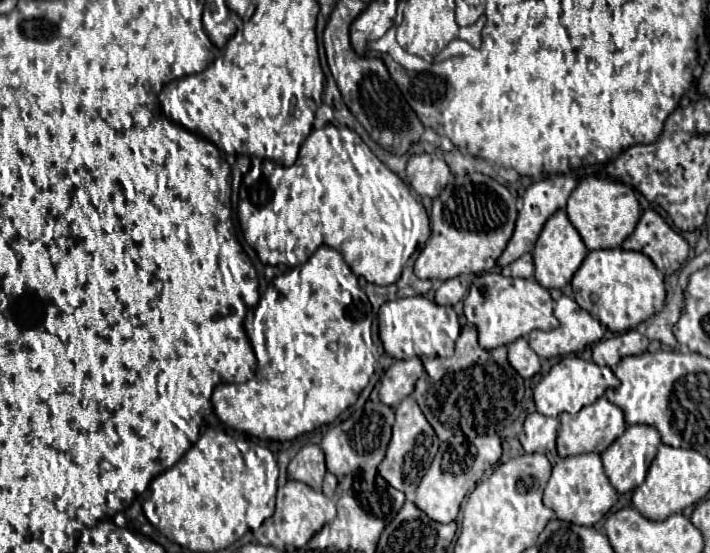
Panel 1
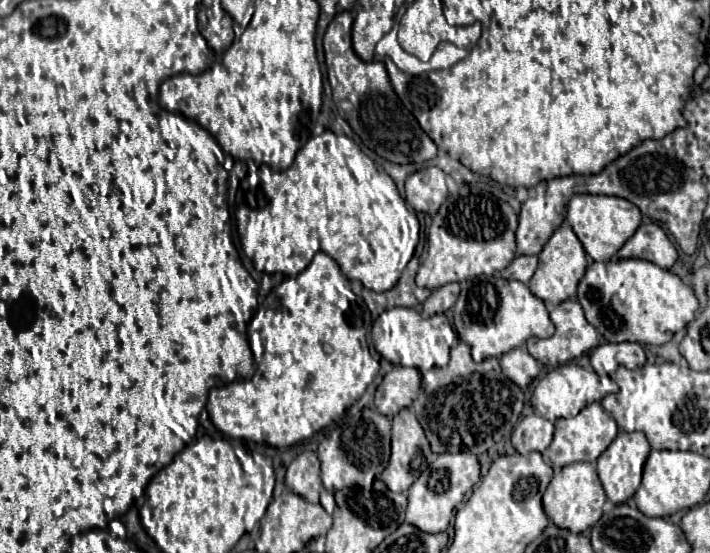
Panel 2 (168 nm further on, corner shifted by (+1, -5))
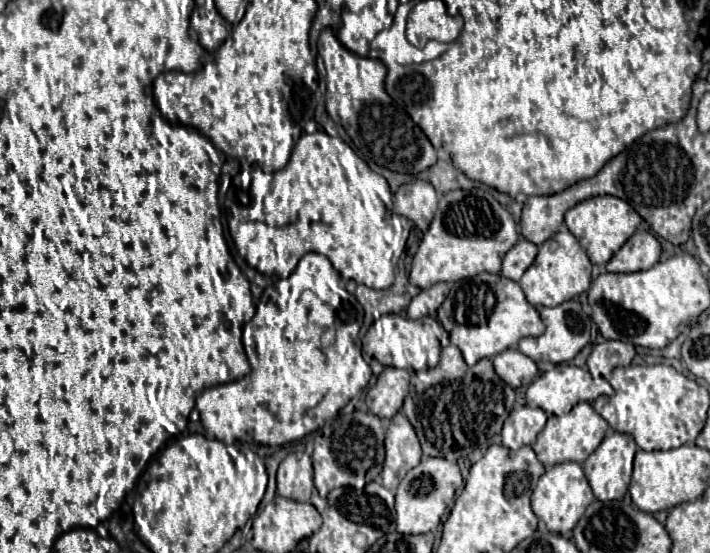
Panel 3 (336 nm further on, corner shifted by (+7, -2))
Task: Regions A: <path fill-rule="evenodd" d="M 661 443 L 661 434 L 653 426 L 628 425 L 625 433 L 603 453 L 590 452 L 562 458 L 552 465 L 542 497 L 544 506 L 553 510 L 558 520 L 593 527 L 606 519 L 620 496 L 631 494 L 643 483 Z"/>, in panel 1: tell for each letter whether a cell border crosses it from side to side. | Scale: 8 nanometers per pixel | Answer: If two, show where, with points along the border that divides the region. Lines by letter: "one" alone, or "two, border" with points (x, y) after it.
A: two, border (600, 454), (600, 460), (608, 481), (621, 495)

